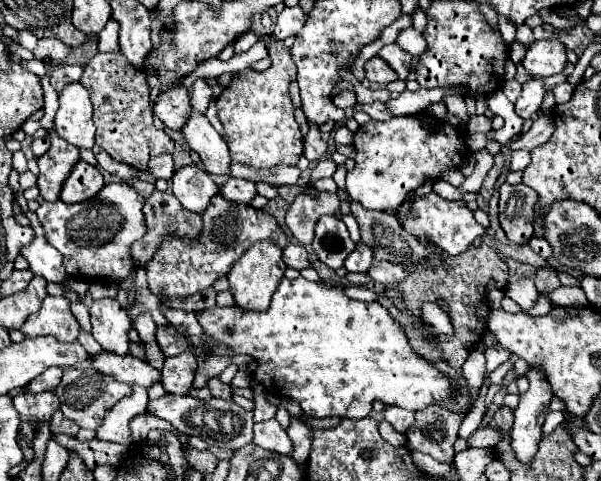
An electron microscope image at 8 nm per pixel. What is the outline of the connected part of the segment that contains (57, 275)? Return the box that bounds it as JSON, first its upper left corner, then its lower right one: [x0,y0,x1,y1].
[19,212,67,285]

